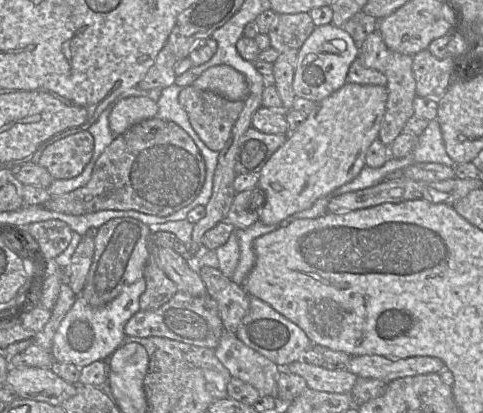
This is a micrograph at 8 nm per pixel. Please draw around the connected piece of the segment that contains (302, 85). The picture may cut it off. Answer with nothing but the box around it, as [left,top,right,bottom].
[293,23,358,102]

